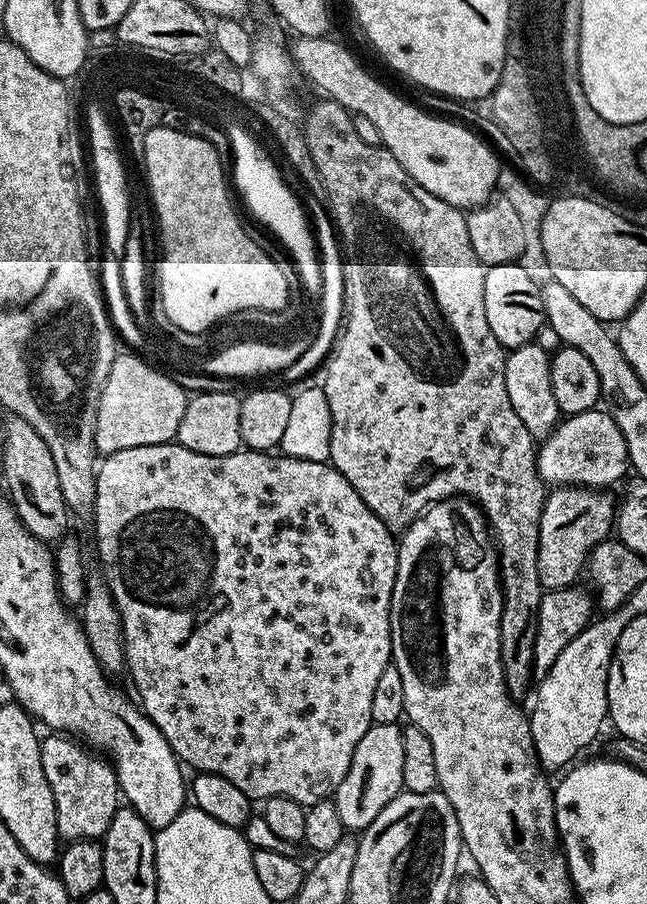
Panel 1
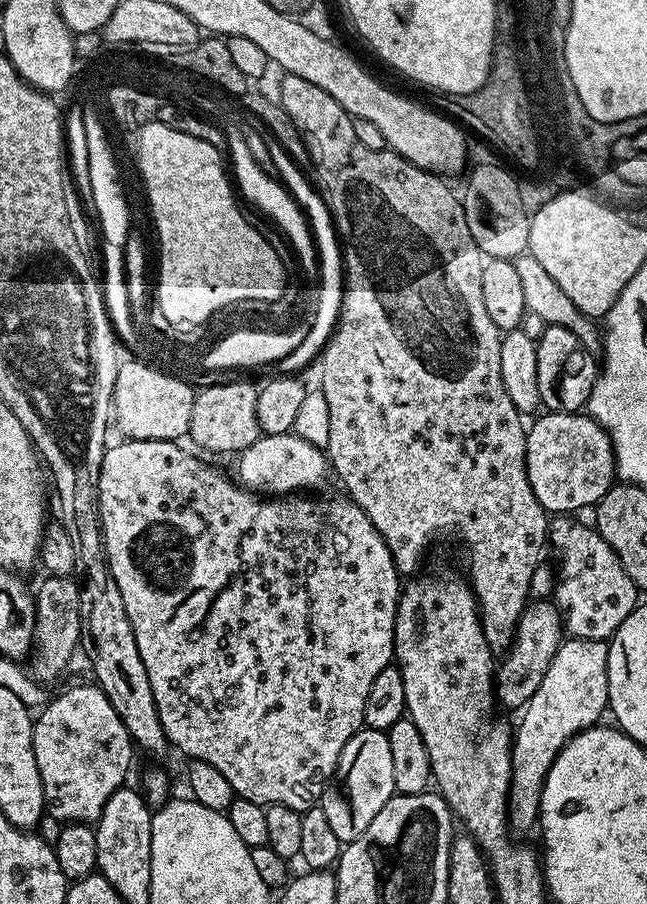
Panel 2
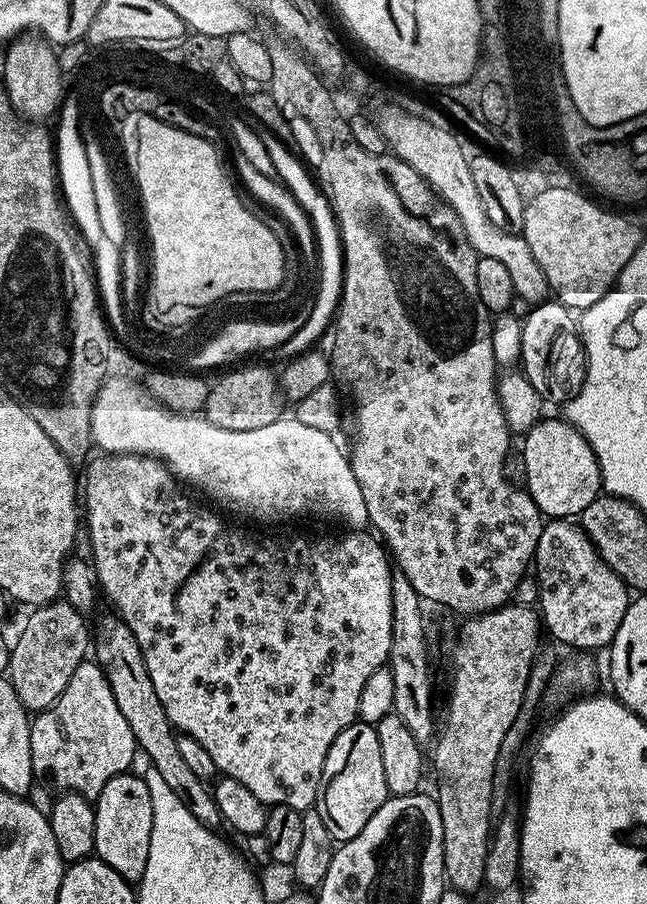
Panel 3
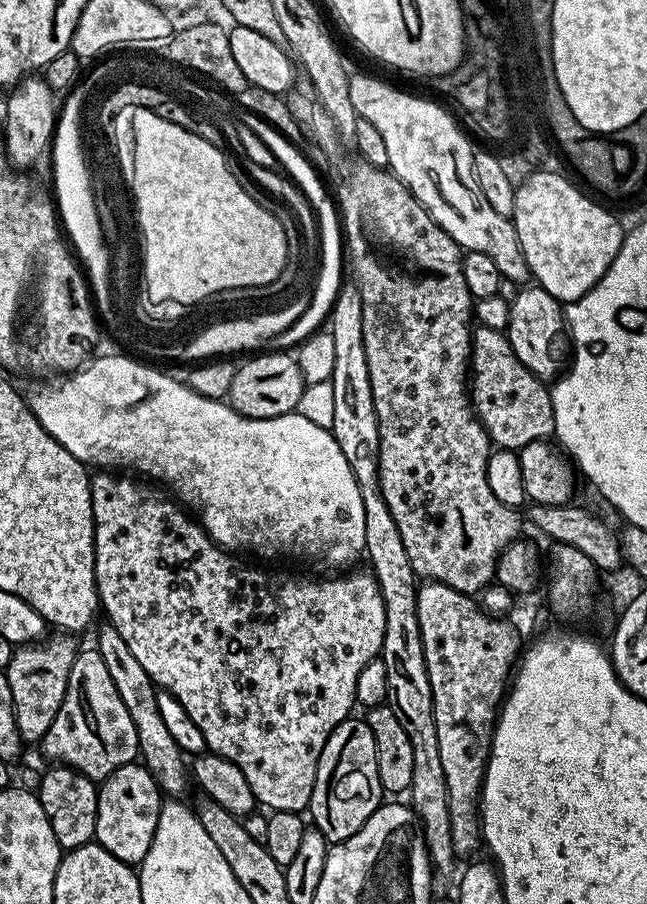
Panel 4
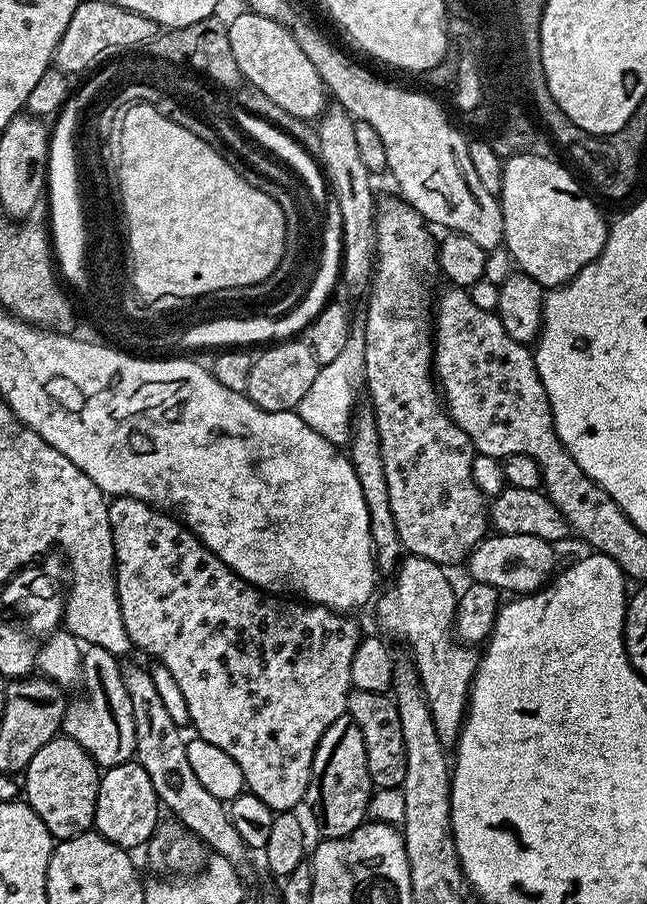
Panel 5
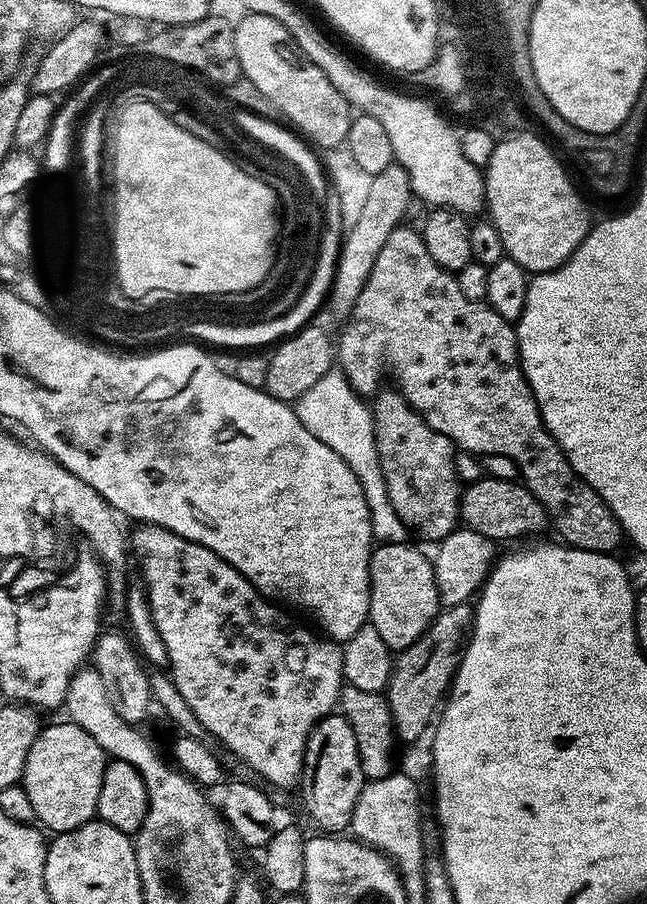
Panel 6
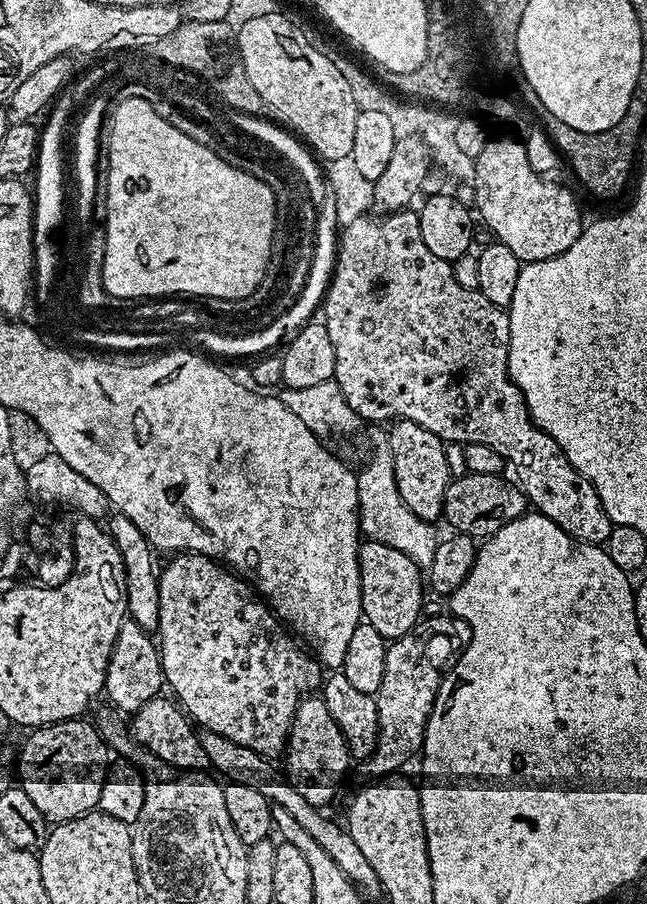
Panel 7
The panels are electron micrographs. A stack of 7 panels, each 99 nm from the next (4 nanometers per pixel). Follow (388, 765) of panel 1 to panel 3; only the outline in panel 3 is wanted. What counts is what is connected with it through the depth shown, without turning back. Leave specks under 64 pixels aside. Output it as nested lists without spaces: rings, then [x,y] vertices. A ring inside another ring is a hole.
[[[363,722],[346,726],[330,746],[324,763],[320,783],[318,811],[333,841],[343,842],[354,838],[374,818],[374,814],[390,793],[386,786],[386,774],[382,770],[382,749],[378,746],[375,727]]]

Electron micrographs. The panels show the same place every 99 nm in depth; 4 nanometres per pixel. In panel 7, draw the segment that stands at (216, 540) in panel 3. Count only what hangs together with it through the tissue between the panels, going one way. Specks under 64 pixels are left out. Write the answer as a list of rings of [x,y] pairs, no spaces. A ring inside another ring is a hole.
[[[182,552],[169,560],[172,561],[165,568],[163,565],[159,569],[158,647],[164,679],[167,687],[172,687],[171,695],[201,729],[230,738],[231,742],[249,747],[260,756],[279,757],[288,743],[288,727],[296,707],[305,696],[321,687],[319,659],[308,657],[267,603],[223,563],[198,552]]]

